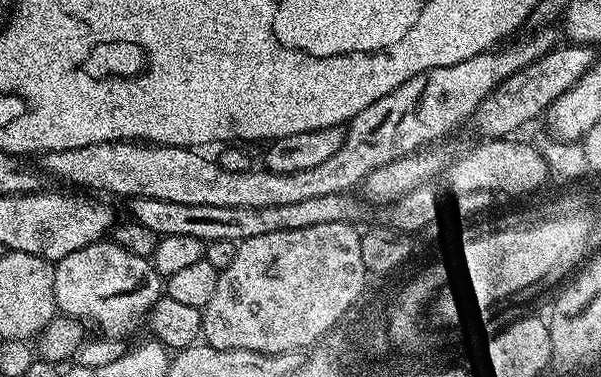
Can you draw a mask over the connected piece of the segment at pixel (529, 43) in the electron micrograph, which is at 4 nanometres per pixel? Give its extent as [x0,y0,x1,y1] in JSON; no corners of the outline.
[38,26,558,206]

